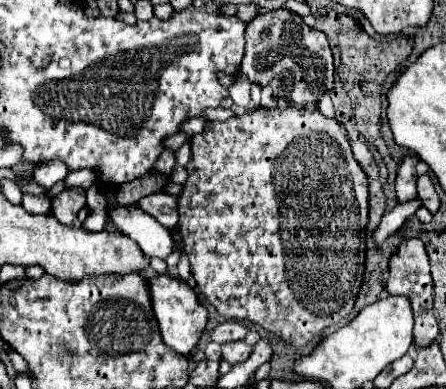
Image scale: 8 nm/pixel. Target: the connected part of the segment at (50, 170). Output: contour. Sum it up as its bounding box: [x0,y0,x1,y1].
[35,160,65,188]

